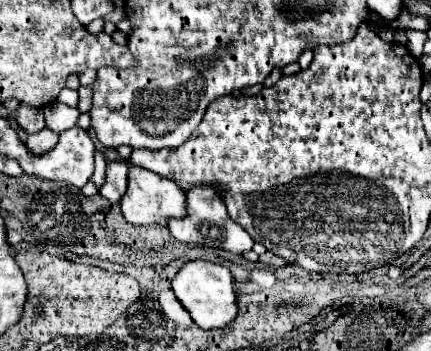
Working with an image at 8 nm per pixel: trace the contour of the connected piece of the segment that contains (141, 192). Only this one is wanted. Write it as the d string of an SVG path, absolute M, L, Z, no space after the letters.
M130 169L128 171L128 193L122 201L122 213L124 219L132 225L166 225L168 219L180 219L186 217L186 193L176 187L166 177L160 177L156 173L148 173L148 169Z

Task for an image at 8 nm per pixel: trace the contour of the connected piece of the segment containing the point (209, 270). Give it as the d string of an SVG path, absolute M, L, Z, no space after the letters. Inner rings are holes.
M190 261L186 263L172 281L172 291L184 309L192 315L194 323L202 329L226 327L238 315L238 301L234 291L234 277L224 265L208 263L208 261Z

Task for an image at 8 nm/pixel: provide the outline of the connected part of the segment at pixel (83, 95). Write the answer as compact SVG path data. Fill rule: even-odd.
M80 87L80 89L78 89L78 93L80 93L78 111L80 111L80 113L90 111L90 107L92 107L92 89L90 89L90 87Z

